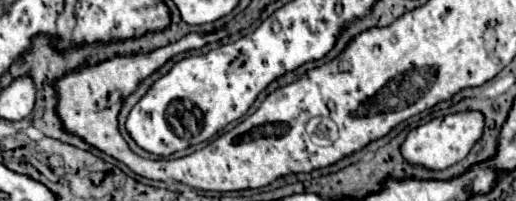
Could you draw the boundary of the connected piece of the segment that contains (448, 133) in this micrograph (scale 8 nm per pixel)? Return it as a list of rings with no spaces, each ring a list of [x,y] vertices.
[[[478,111],[432,119],[430,123],[424,123],[408,133],[406,141],[402,143],[402,155],[412,165],[424,165],[428,169],[446,169],[468,155],[472,145],[480,139],[482,127],[484,127],[484,117]]]

